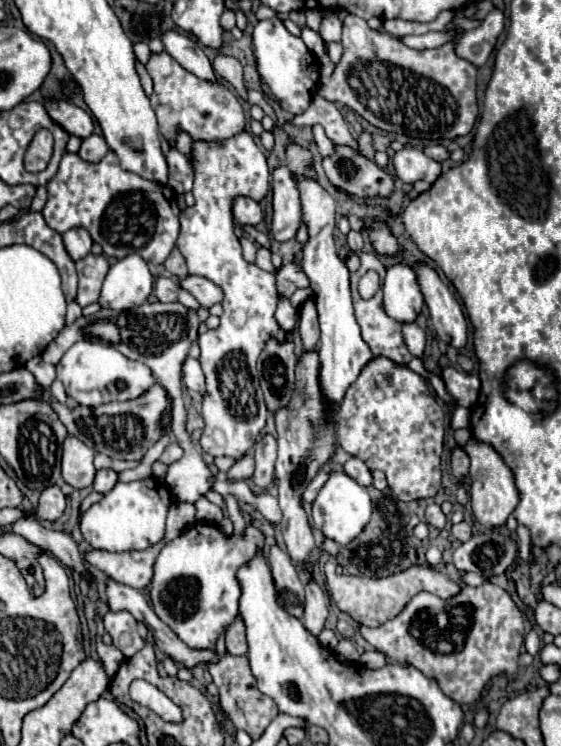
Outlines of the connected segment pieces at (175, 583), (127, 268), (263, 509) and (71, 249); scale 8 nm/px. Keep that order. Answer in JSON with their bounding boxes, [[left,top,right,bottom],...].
[[150,524,264,650],[98,254,154,310],[232,482,280,522],[62,228,92,260]]

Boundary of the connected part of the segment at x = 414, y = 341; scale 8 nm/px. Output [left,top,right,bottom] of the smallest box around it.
[402,322,426,358]

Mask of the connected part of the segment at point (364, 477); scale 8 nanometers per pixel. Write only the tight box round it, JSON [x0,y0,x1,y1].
[344,458,372,486]

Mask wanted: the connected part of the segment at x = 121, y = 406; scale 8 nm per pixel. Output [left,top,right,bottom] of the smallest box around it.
[50,384,170,460]

